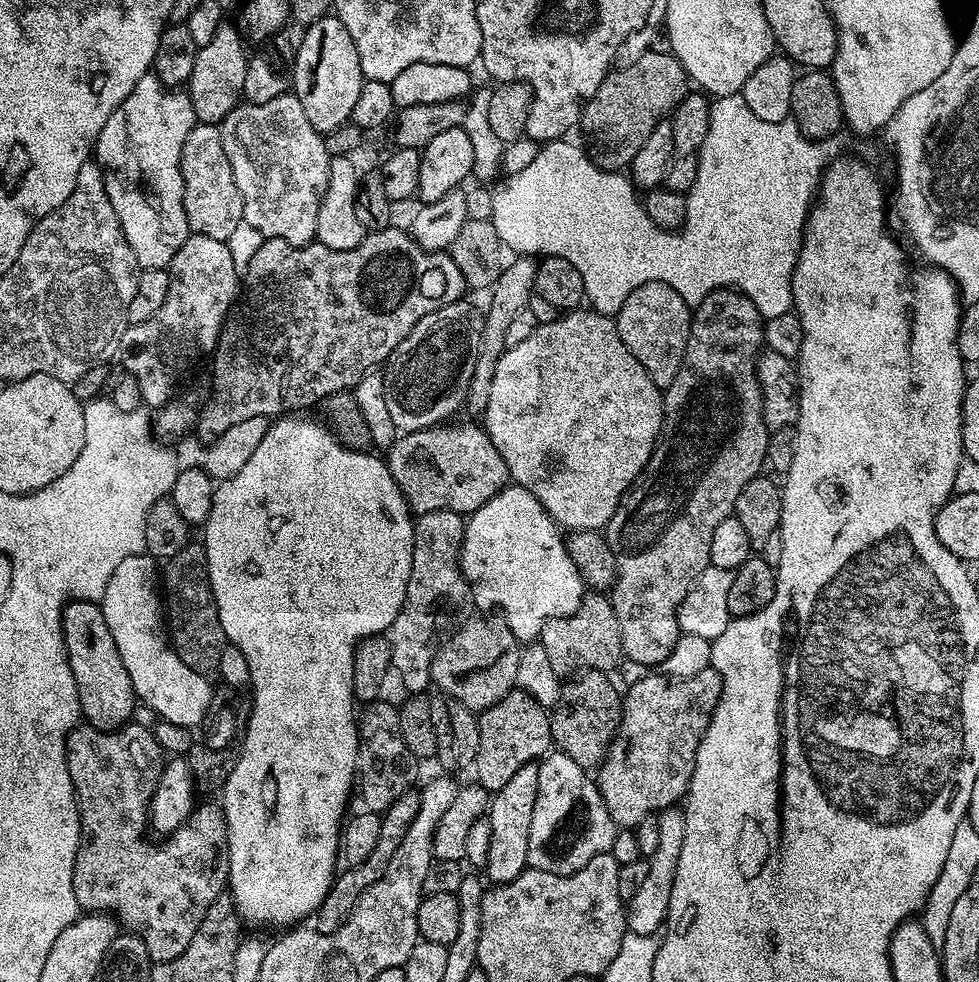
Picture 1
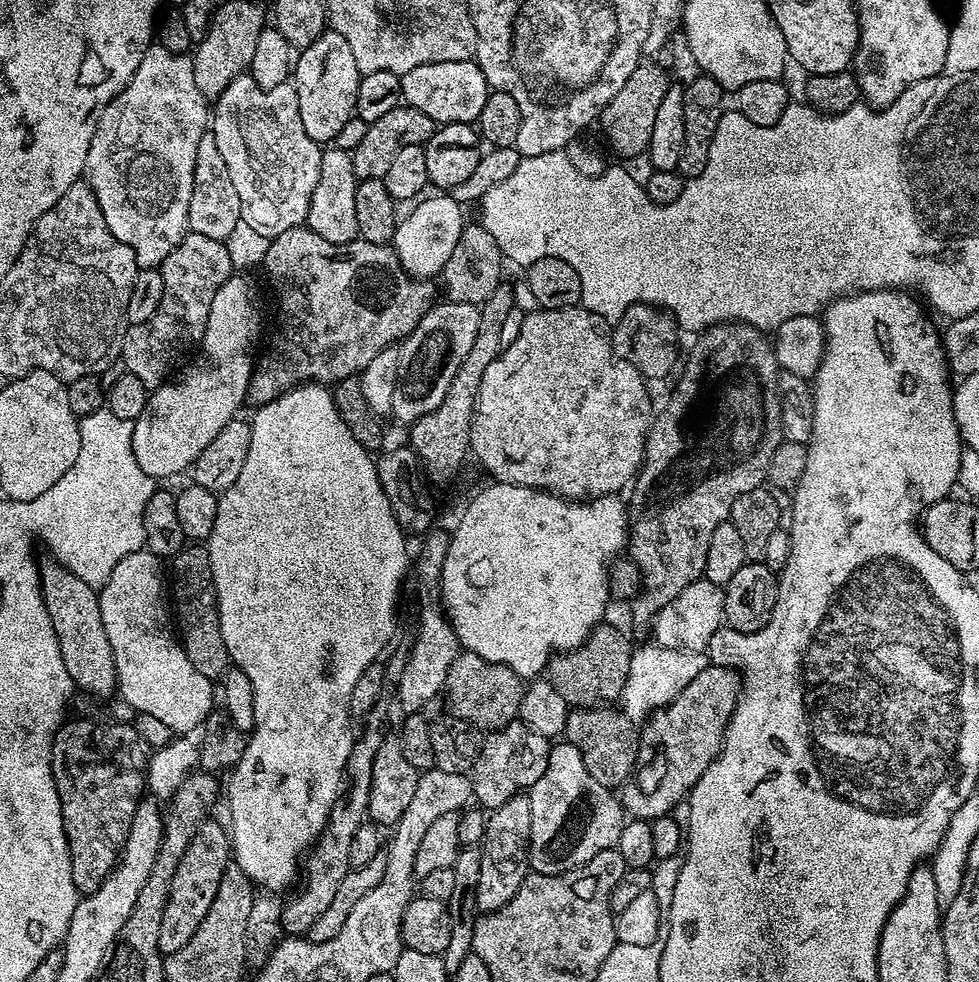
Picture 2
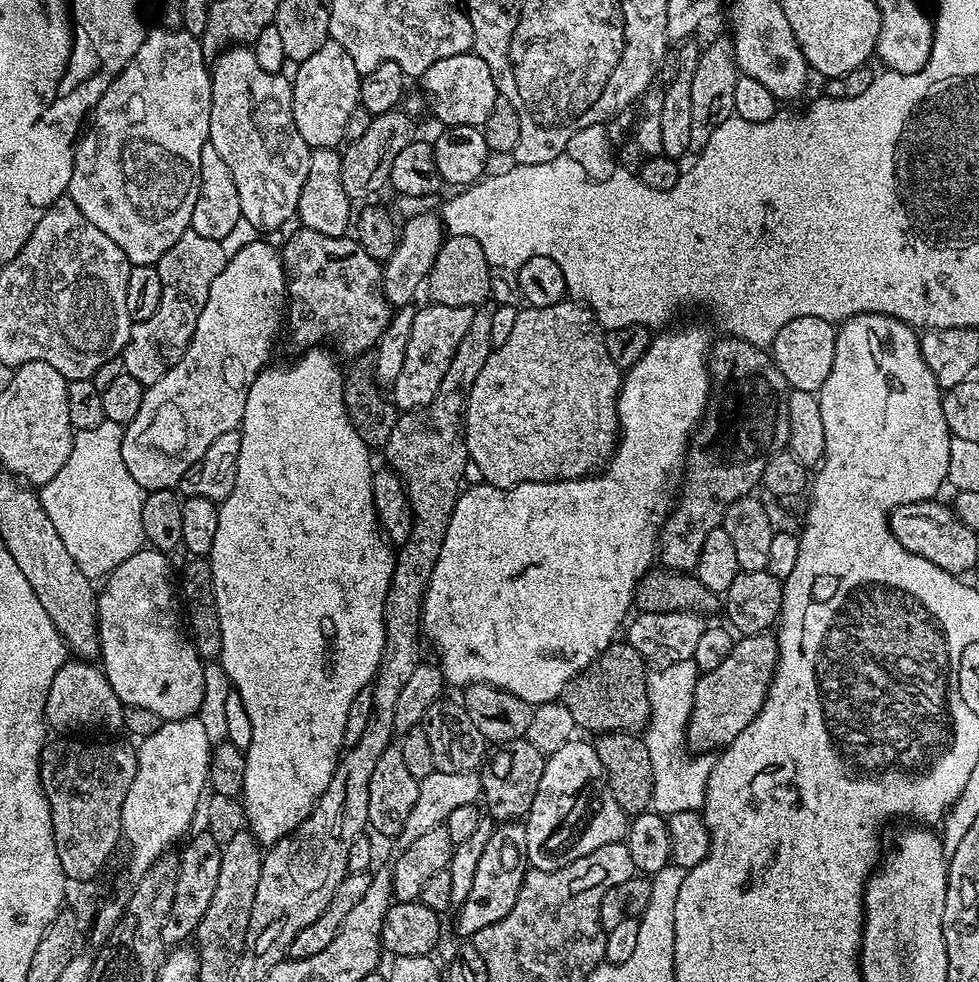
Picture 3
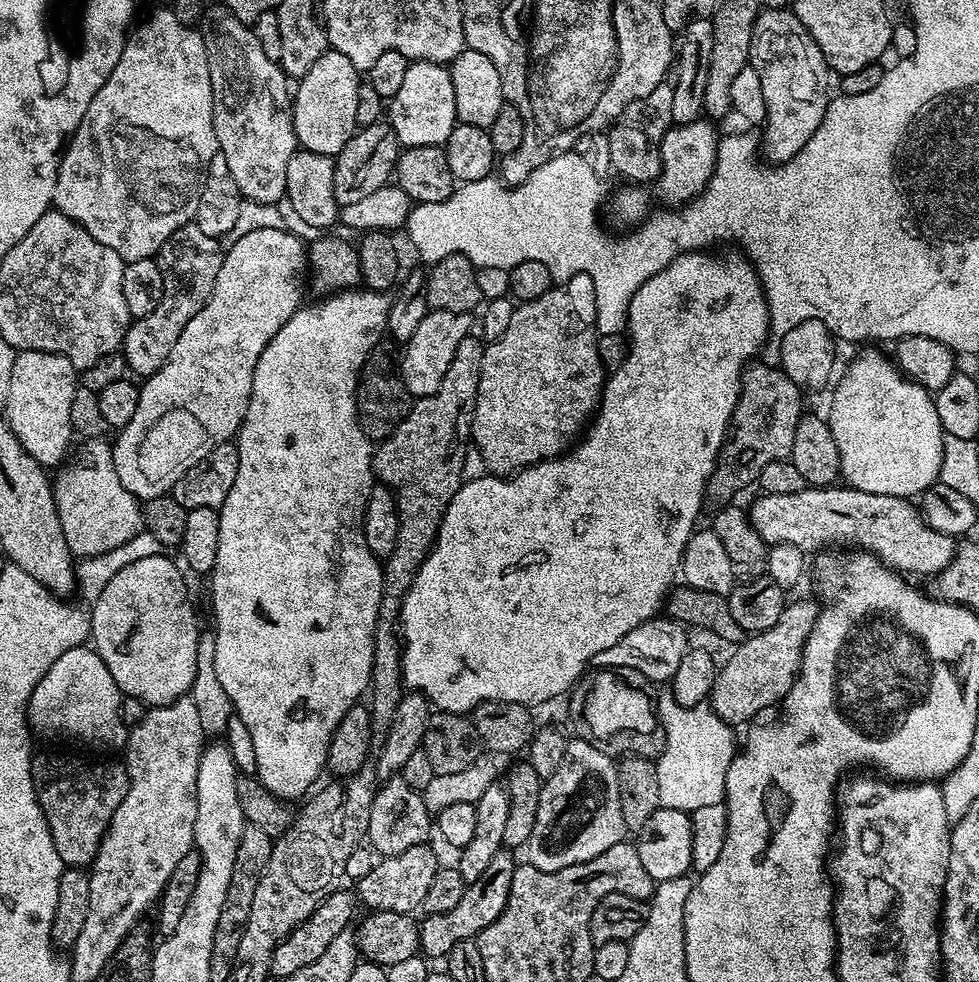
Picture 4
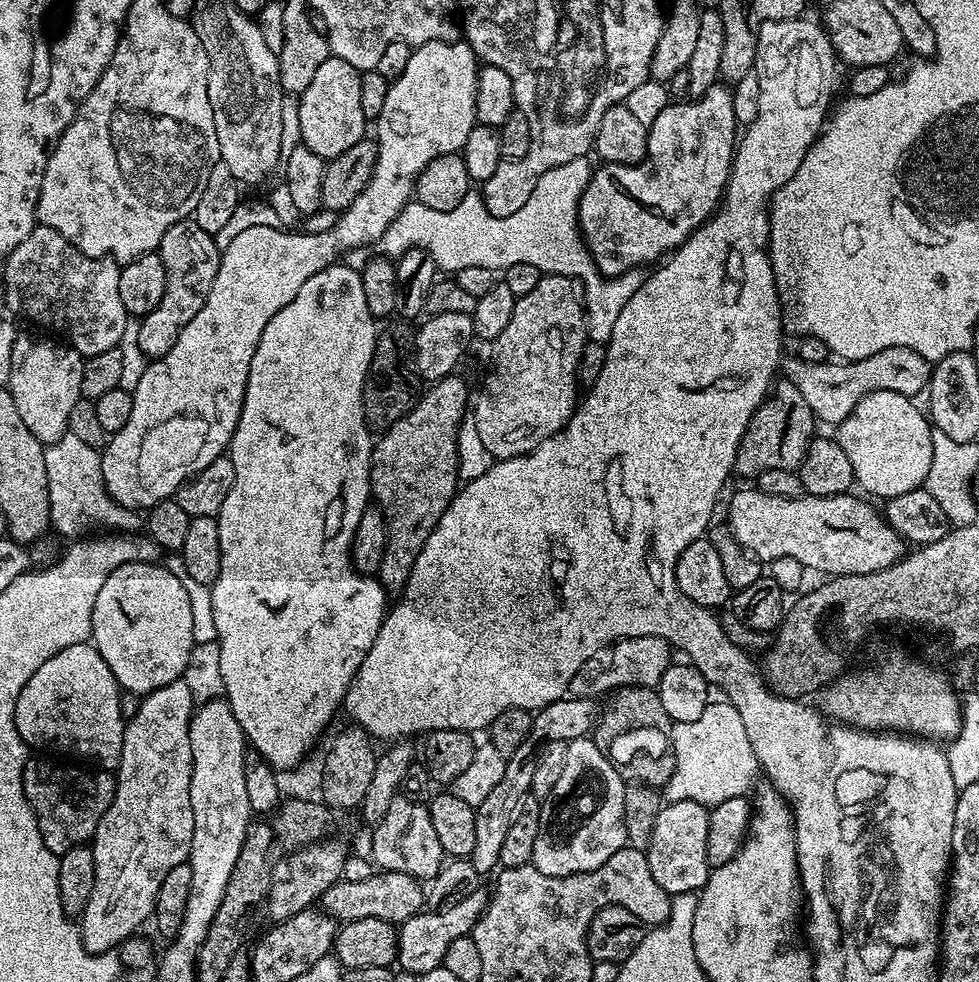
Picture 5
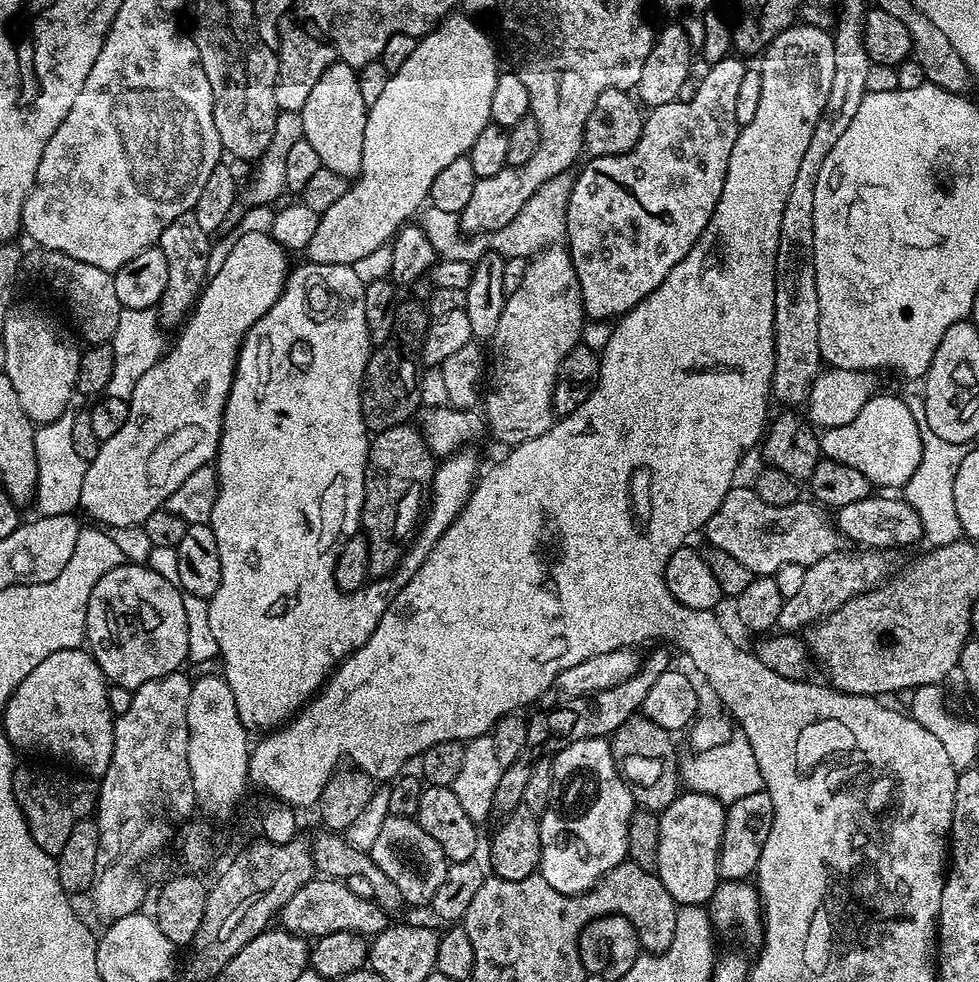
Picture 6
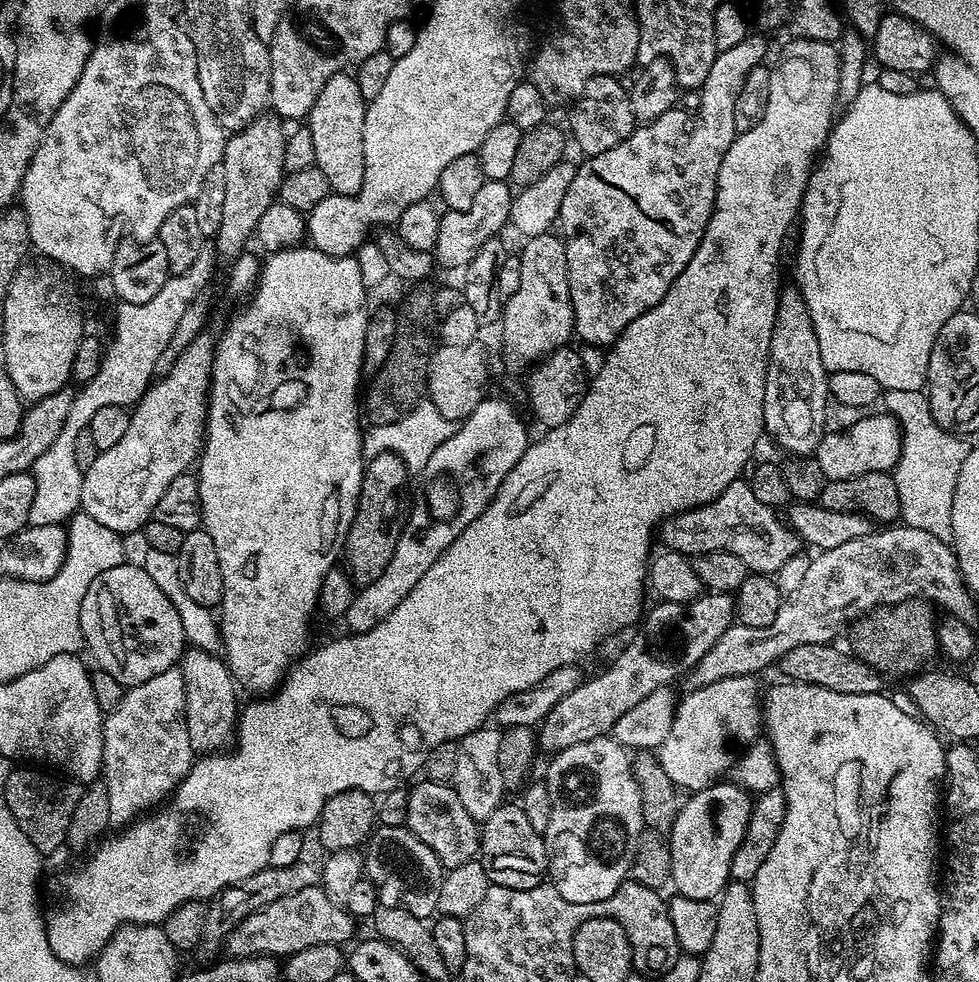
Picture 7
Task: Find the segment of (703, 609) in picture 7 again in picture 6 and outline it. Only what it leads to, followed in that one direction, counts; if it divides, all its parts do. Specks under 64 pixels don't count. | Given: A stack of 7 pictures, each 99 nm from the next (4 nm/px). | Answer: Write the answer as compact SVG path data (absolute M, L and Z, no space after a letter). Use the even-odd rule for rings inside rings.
M656 646L649 656L645 655L640 662L640 668L626 682L618 682L618 686L610 686L610 690L595 692L592 696L579 696L573 700L561 700L553 708L536 710L528 720L528 744L510 762L510 766L504 769L502 778L498 778L498 787L494 790L493 813L507 814L513 812L519 804L524 802L522 793L526 790L526 781L530 778L530 770L537 760L545 755L548 748L548 740L552 740L553 753L561 752L567 744L573 744L579 740L602 740L611 737L617 732L629 718L637 715L647 705L650 686L662 678L662 674L669 671L669 649L664 646Z

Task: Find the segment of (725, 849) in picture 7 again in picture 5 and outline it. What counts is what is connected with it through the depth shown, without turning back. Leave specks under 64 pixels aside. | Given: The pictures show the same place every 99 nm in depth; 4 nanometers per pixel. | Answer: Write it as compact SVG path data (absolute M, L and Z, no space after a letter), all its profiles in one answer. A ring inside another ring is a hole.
M693 800L668 802L661 807L654 821L654 834L646 855L650 862L651 883L666 890L669 896L699 893L708 880L710 865L706 858L706 830L710 830L709 809Z

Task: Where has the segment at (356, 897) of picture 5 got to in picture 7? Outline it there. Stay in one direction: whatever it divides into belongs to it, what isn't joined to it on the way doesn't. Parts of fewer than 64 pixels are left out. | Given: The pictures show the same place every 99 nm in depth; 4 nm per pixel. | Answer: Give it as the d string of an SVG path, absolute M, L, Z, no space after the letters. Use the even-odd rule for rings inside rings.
M323 887L307 888L278 898L247 916L228 936L226 952L228 948L227 955L232 958L241 956L287 958L298 954L298 950L306 950L306 946L319 944L344 946L353 939L351 936L356 924L357 921L349 914L343 903L333 899Z

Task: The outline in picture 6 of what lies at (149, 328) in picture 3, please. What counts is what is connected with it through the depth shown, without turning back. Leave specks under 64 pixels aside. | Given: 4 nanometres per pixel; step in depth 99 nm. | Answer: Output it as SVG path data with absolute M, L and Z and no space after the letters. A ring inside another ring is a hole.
M195 211L174 218L174 222L170 222L166 230L162 230L158 247L162 250L162 254L166 254L166 266L170 266L166 290L158 305L159 323L165 329L179 329L195 308L196 299L199 298L200 291L204 289L210 275L208 251L211 250L212 243L209 233L204 232L202 226L198 226Z

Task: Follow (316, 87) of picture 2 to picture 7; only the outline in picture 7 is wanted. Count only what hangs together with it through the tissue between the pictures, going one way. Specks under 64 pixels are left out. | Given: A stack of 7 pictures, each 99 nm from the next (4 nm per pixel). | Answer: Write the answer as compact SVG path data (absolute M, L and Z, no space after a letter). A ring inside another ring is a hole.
M347 71L336 72L322 86L322 94L314 102L310 114L306 117L306 127L314 134L315 167L326 174L329 189L338 196L355 196L362 186L366 174L364 157L364 123L368 104L358 90L355 75Z

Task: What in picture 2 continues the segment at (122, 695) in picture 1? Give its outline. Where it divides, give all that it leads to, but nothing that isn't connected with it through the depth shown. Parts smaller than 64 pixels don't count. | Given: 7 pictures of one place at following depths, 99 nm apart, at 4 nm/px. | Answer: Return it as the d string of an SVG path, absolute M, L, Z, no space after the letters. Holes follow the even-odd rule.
M48 558L39 565L40 589L46 606L46 614L50 614L50 622L54 626L54 634L58 638L58 650L62 650L62 662L66 666L66 674L70 674L73 685L77 689L85 688L92 696L108 696L117 691L116 667L114 654L110 650L110 638L106 638L106 626L102 626L102 610L100 598L95 587L88 585L78 575L59 563Z

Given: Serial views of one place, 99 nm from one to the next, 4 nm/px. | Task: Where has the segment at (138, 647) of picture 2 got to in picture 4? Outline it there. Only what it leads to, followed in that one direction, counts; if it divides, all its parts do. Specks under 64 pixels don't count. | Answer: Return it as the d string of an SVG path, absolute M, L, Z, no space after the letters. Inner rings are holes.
M165 554L143 558L123 567L90 608L90 640L96 653L106 662L106 670L114 674L121 693L138 698L146 706L170 704L189 695L196 680L196 663L200 660L200 624L184 585L185 573L170 557Z

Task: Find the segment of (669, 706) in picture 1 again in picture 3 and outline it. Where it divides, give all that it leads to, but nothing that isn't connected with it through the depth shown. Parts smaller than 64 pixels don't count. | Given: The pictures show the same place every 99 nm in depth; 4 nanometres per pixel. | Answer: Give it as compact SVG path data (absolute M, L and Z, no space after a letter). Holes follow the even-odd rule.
M772 634L759 636L741 635L733 643L722 663L714 670L703 673L694 686L692 713L688 719L686 736L697 744L697 749L723 750L754 722L762 710L772 676L776 672L776 637Z

